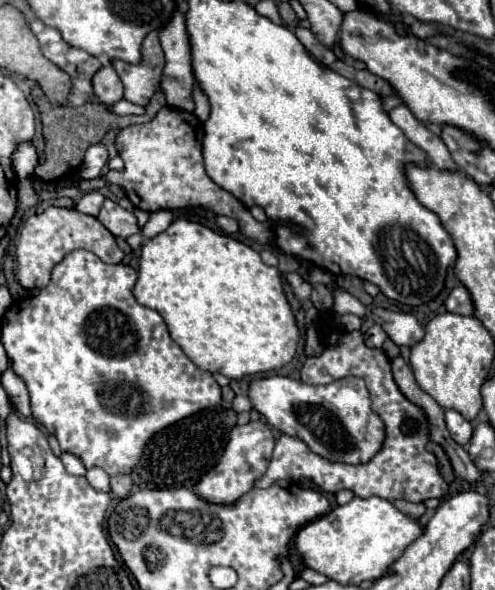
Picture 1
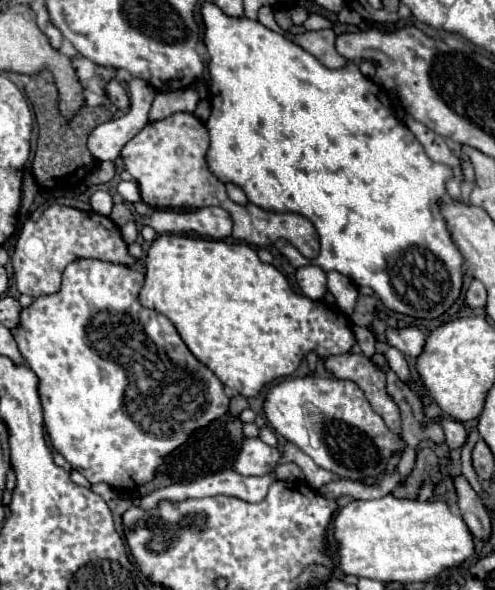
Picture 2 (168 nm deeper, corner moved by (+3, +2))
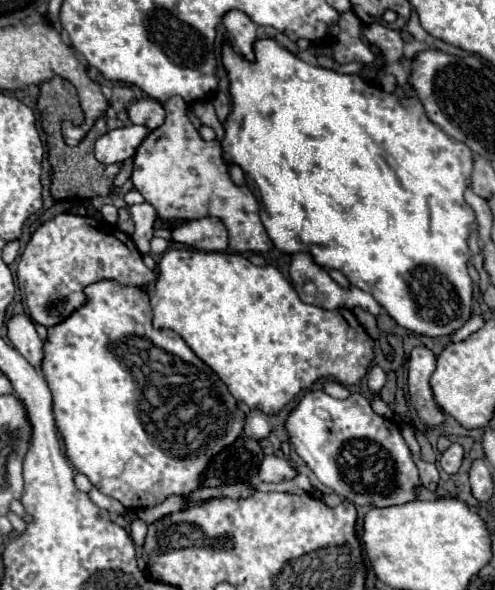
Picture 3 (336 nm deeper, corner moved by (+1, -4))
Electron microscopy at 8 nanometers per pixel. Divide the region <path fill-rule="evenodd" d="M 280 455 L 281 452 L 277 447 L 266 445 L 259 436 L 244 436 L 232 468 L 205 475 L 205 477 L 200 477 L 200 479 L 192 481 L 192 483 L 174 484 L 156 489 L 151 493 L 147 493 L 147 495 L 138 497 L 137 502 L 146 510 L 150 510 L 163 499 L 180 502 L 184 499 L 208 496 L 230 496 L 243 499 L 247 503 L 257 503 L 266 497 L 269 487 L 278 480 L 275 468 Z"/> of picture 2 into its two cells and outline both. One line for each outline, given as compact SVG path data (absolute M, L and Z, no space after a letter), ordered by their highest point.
M259 436L243 437L232 470L245 476L262 476L275 470L281 452L266 445Z
M232 468L219 471L218 473L208 474L205 477L200 477L192 483L182 483L169 485L161 489L156 489L147 495L138 497L137 502L146 510L153 508L160 500L168 499L169 501L180 502L184 499L191 498L201 498L208 496L230 496L236 497L238 499L243 499L247 503L257 503L262 501L266 497L269 487L272 483L276 482L278 477L276 477L275 470L270 473L265 473L262 476L245 476L240 475L240 473L234 472Z

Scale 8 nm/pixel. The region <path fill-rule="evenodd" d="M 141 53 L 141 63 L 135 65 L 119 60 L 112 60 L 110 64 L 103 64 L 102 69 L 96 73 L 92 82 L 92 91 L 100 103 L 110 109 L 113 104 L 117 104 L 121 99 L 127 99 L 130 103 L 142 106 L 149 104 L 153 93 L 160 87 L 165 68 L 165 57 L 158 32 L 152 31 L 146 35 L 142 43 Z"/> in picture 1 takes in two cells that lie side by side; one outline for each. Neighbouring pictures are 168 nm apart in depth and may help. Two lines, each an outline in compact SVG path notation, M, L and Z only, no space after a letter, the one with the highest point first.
M149 32L142 43L142 60L135 65L112 60L113 66L124 88L124 99L130 103L146 106L153 93L160 87L165 57L158 32Z
M103 64L102 69L96 73L93 79L92 91L96 99L108 108L124 99L124 88L121 78L111 64Z

